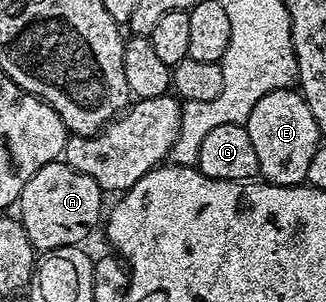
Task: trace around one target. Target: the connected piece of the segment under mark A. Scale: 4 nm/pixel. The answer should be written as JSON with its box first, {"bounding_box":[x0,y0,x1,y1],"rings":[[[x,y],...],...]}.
{"bounding_box":[18,162,102,253],"rings":[[[63,162],[47,164],[42,166],[42,170],[38,170],[38,174],[34,174],[34,178],[30,178],[30,182],[26,182],[18,201],[18,209],[20,208],[18,219],[26,230],[33,248],[41,253],[52,252],[55,248],[80,246],[85,243],[83,240],[95,230],[96,223],[99,220],[101,223],[100,199],[102,199],[100,187],[98,182],[94,182],[94,178],[90,178],[90,174],[78,174],[78,170]]]}

